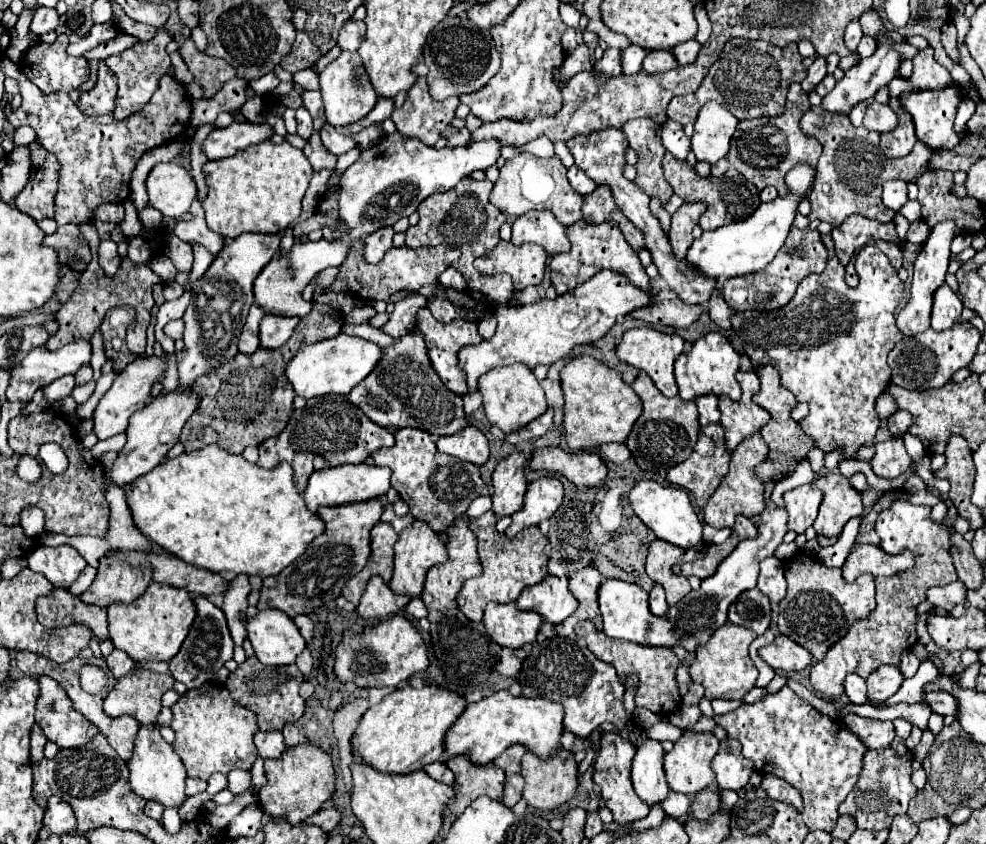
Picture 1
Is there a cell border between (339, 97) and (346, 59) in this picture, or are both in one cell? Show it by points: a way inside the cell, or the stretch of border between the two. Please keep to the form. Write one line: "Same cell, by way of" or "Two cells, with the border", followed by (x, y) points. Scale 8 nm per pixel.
Same cell, by way of (337, 92)

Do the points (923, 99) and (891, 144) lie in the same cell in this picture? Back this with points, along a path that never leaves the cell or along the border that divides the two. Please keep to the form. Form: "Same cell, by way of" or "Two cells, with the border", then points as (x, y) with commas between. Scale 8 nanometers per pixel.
Two cells, with the border (899, 97), (901, 107), (906, 112), (908, 112), (908, 114), (910, 114), (910, 116), (912, 116), (913, 118), (918, 141)

